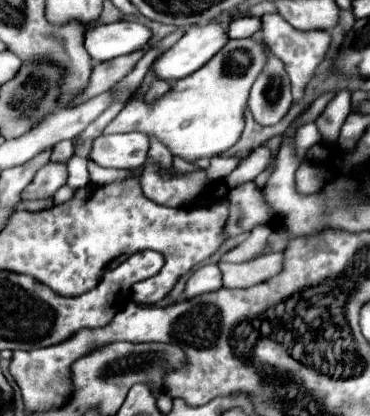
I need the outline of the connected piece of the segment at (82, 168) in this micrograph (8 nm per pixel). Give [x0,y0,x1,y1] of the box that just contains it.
[68,155,90,189]

